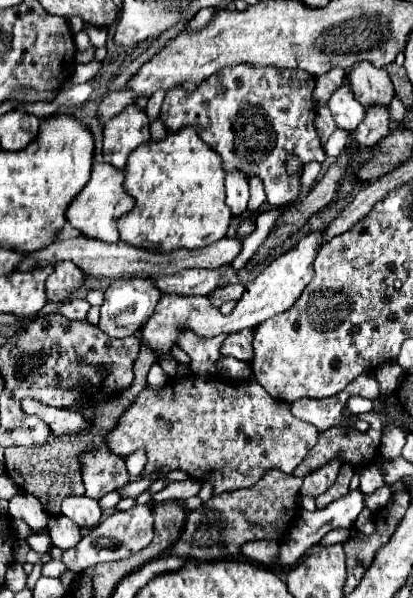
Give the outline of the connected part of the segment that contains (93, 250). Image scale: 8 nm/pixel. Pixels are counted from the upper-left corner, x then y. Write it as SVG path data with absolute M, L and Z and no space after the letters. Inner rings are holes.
M79 235L75 239L67 239L67 241L55 241L51 245L47 245L45 249L39 249L35 253L31 253L23 263L29 267L45 267L45 265L55 265L59 261L73 261L77 263L77 267L81 271L85 271L91 277L121 277L121 275L135 275L135 273L143 273L143 275L169 275L169 273L177 273L183 269L193 269L193 267L207 267L207 269L215 269L221 267L225 263L231 263L241 251L241 245L237 245L237 241L233 241L231 237L223 237L207 247L201 249L175 249L173 253L161 253L161 251L149 251L149 249L137 249L129 243L117 241L117 243L105 243L101 239L91 239L85 235Z

